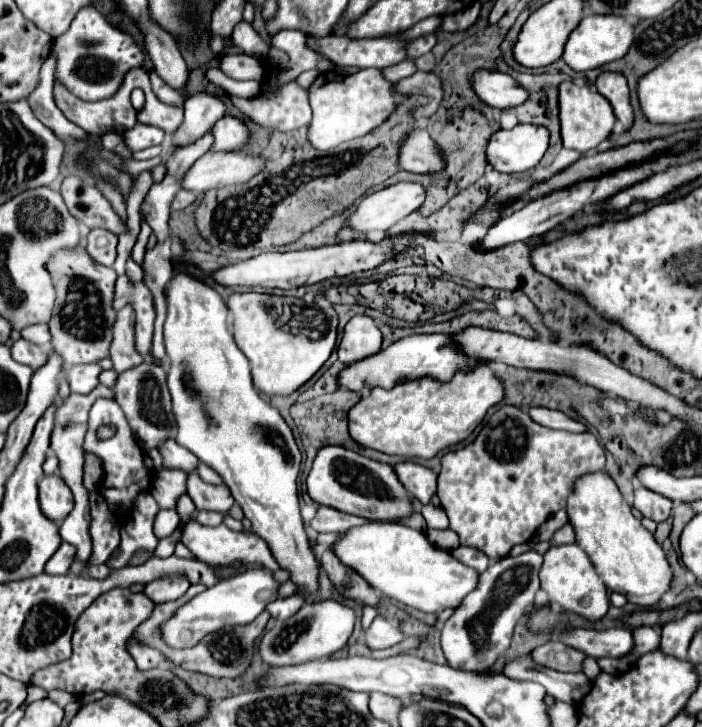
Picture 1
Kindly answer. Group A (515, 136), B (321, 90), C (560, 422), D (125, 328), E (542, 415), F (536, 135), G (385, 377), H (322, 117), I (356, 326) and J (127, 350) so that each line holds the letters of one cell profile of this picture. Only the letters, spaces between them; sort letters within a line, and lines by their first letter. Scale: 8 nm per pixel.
A F
B H
C E
D J
G
I

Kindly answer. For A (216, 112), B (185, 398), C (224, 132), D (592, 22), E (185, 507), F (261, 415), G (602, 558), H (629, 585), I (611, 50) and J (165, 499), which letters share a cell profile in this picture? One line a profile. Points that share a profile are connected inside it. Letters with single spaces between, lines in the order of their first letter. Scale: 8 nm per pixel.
A
B F
C
D I
E
G H
J

